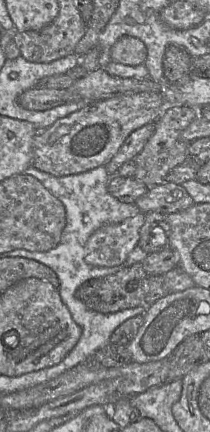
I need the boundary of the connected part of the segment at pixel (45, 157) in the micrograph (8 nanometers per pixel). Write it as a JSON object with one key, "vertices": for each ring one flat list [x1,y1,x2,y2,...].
{"vertices":[[139,92,93,102,82,109,55,121,50,127,38,130,32,140,31,166,53,176,69,176,106,166,117,153,126,138,136,129,155,123,166,107,161,92]]}

